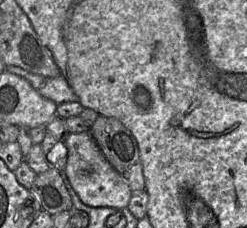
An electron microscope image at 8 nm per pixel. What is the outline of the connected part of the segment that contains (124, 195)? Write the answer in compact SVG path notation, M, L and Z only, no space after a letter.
M90 132L70 133L64 144L68 155L63 172L80 200L90 207L127 208L133 191L107 161Z

